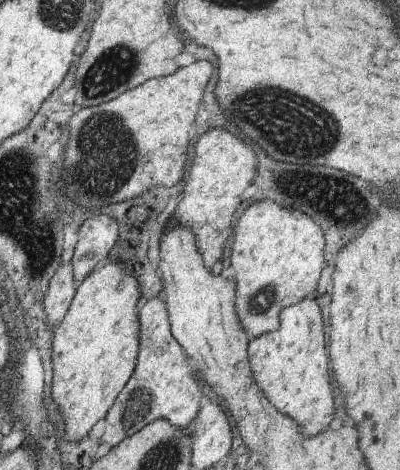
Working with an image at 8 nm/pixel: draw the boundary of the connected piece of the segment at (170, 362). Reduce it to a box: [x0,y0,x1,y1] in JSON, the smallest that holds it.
[101,294,202,448]

